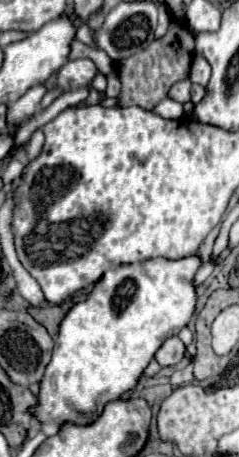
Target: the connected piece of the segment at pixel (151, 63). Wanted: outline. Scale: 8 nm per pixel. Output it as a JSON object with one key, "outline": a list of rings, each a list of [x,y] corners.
{"outline":[[[171,21],[169,31],[165,37],[153,41],[145,51],[125,59],[119,67],[119,79],[121,79],[121,107],[137,105],[141,109],[153,109],[161,99],[167,97],[169,87],[173,81],[181,81],[187,77],[189,67],[193,59],[193,35],[191,31],[183,29],[179,21]]]}

